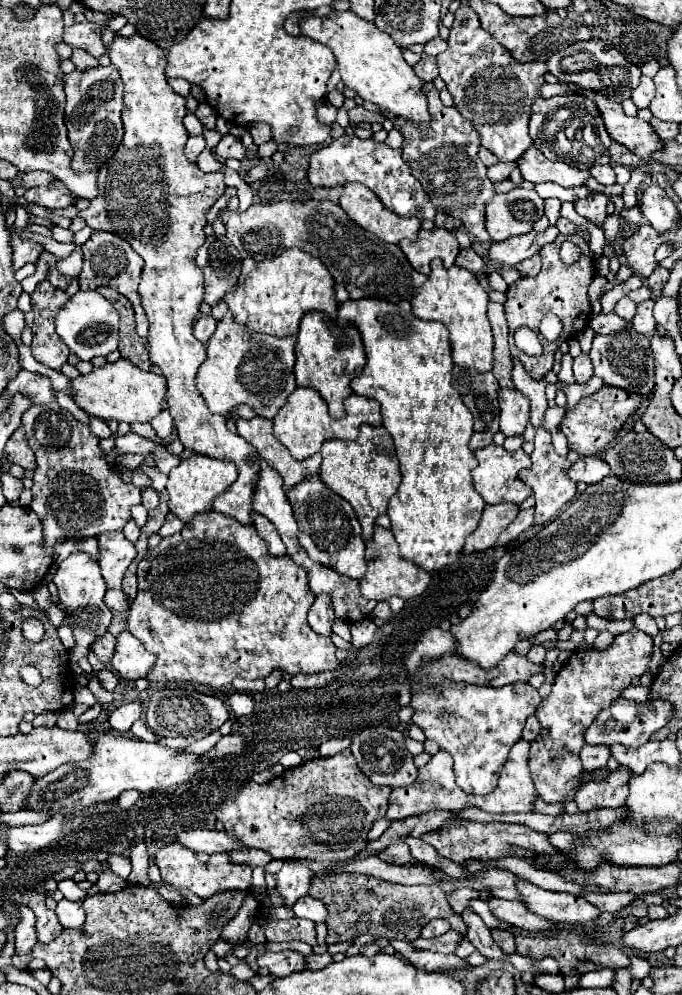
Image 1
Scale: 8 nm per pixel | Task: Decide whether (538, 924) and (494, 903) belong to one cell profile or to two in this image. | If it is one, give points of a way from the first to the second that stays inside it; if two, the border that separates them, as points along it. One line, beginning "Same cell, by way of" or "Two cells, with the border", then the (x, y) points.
Same cell, by way of (506, 909)

